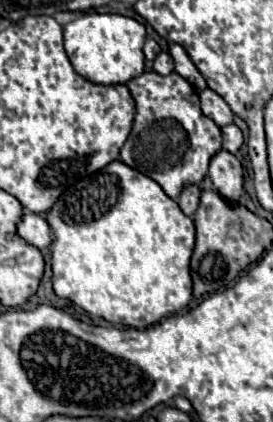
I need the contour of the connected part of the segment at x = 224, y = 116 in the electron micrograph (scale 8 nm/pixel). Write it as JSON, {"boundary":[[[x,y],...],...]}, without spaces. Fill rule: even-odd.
{"boundary":[[[205,88],[199,92],[201,98],[201,110],[205,116],[209,116],[217,126],[227,126],[233,122],[233,112],[229,104],[211,88]]]}

